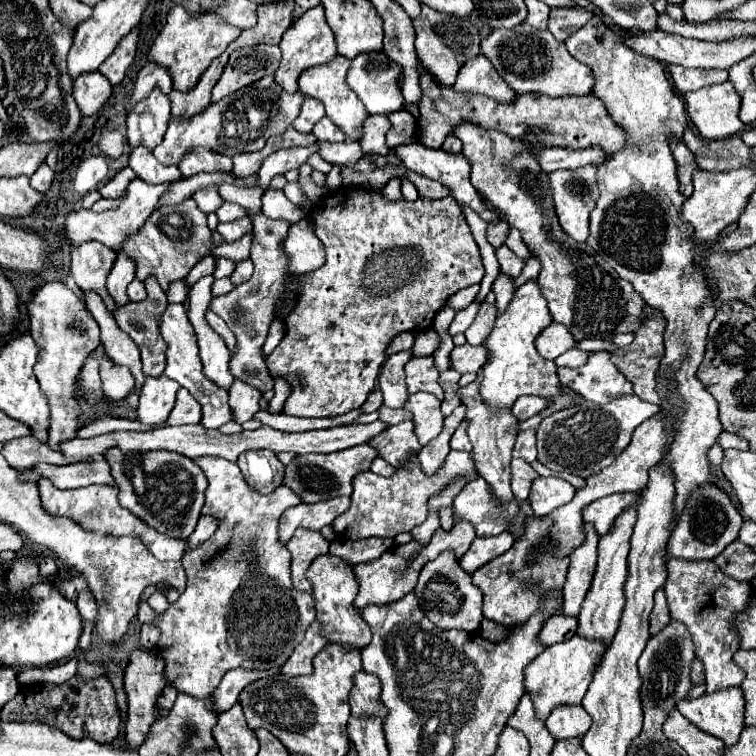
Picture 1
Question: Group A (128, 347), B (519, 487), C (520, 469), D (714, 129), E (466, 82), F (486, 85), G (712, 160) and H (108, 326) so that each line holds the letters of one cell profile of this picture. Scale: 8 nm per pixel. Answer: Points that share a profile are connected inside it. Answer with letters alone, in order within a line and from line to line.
A H
B C
D
E F
G

